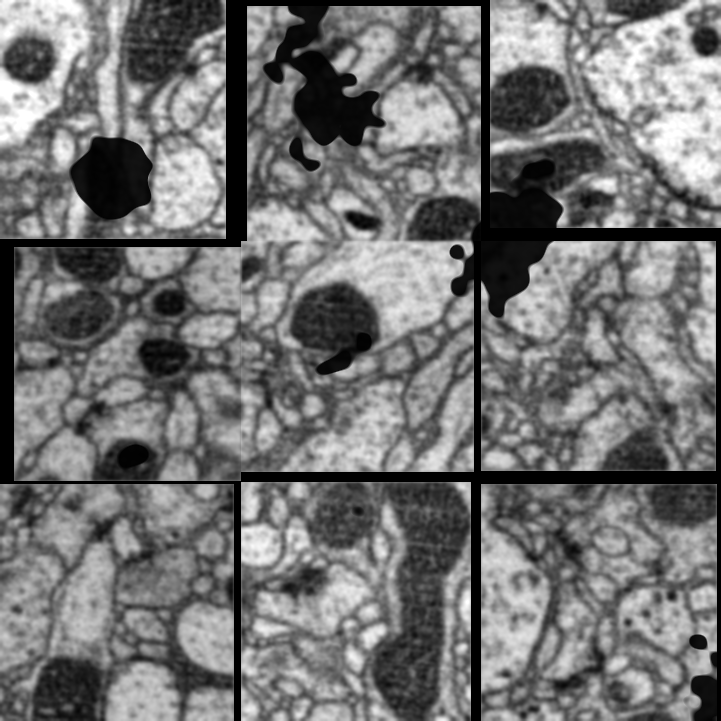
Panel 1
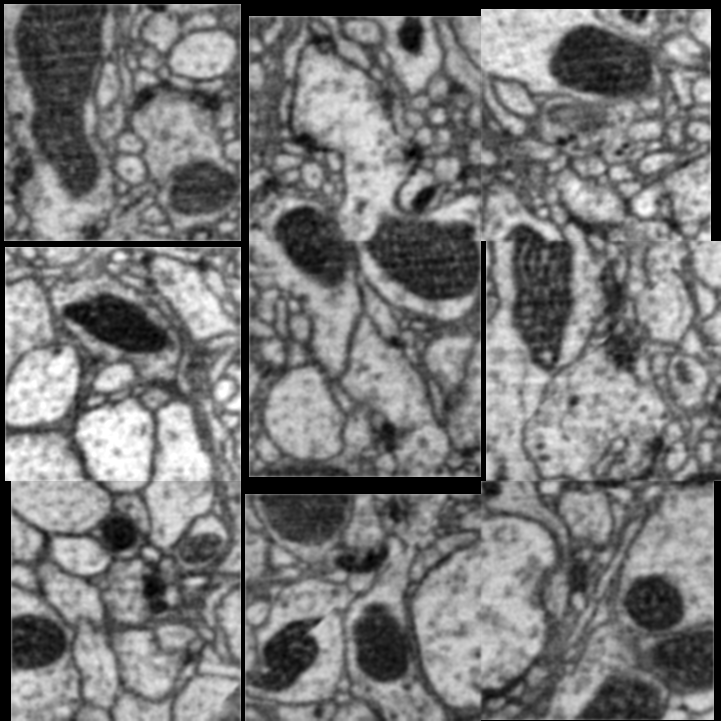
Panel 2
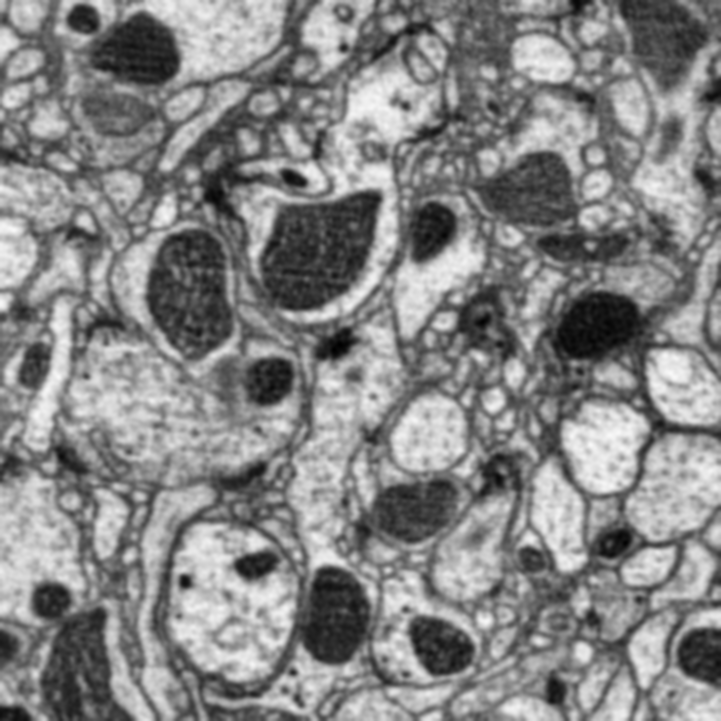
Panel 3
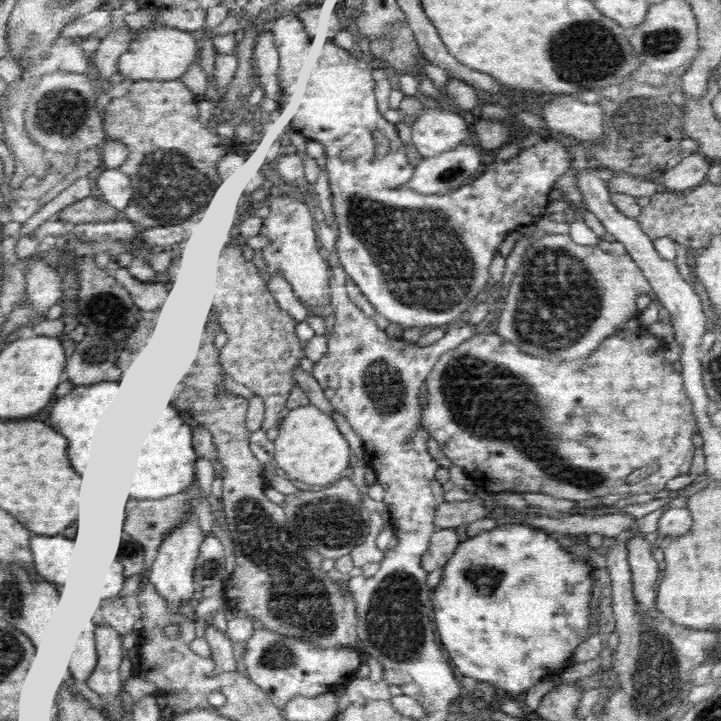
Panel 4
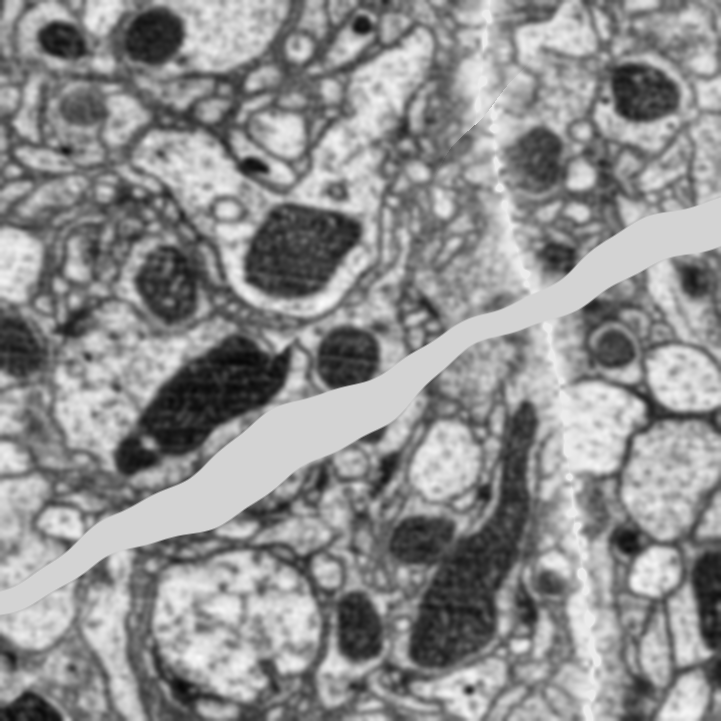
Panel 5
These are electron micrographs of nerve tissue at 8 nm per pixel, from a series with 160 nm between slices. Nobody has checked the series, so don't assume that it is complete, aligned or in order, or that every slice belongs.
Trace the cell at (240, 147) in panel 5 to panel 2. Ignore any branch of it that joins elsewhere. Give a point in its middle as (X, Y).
(421, 193)

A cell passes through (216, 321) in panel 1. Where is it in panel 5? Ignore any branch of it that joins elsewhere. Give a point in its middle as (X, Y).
(660, 570)

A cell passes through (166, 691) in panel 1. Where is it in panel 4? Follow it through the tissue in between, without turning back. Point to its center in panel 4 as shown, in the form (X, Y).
(152, 449)

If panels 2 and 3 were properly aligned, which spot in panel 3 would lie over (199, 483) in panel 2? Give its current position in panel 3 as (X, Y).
(540, 492)

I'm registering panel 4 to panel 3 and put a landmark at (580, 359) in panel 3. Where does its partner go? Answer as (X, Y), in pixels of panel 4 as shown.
(119, 351)

